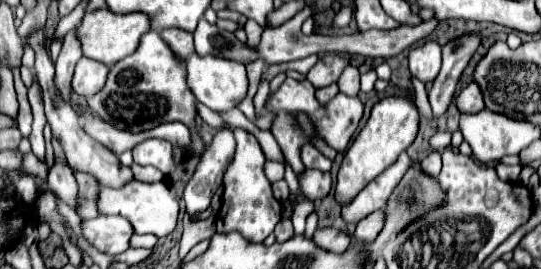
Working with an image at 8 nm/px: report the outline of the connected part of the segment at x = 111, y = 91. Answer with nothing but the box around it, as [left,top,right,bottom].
[87,31,205,157]

